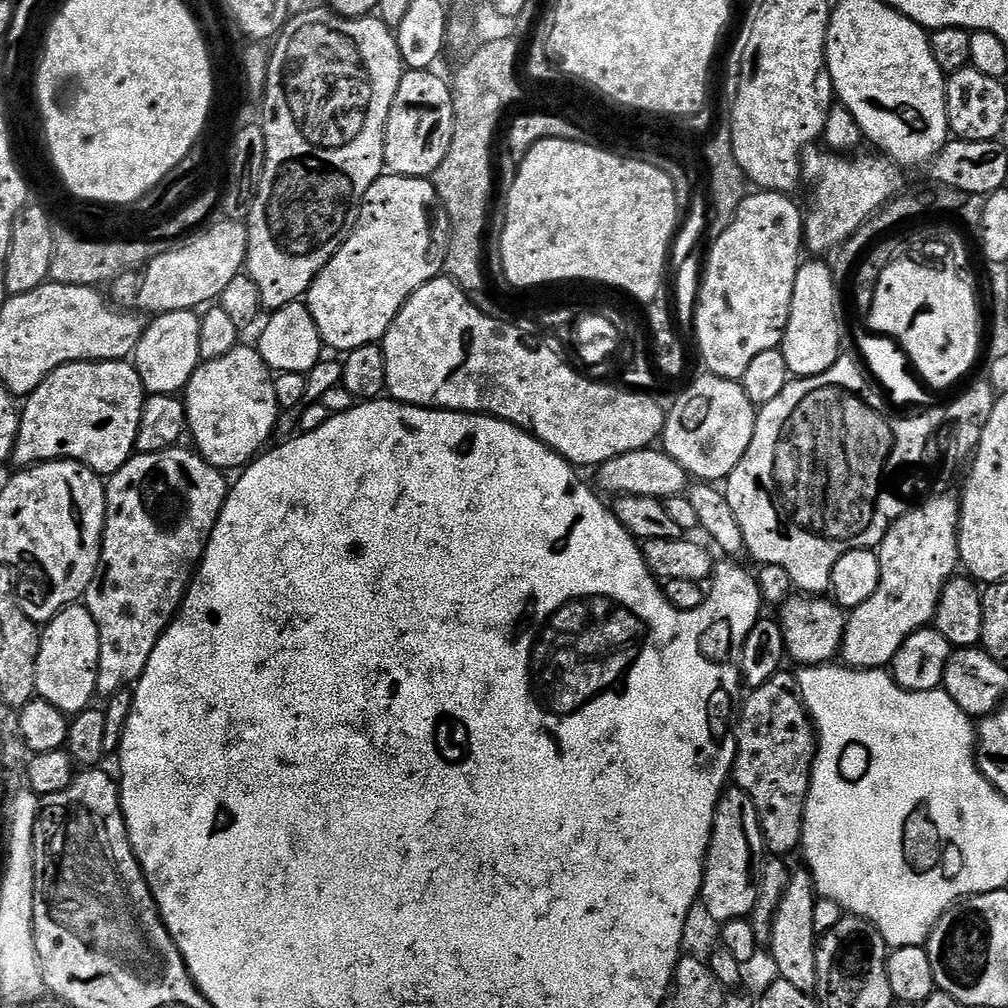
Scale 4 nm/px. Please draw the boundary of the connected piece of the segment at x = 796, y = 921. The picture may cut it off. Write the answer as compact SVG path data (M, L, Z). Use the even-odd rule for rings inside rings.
M807 870L793 871L788 878L786 894L782 894L782 902L778 902L778 914L774 914L772 927L772 960L776 963L775 975L781 980L790 982L797 990L815 993L818 982L818 966L816 965L816 949L818 933L814 930L814 906L816 905L816 887L812 874Z

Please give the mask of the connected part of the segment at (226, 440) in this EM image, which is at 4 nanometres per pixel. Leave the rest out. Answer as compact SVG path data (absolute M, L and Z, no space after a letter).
M237 346L222 358L200 363L182 393L184 413L188 419L187 429L194 434L195 451L207 464L212 464L221 470L243 469L261 455L266 448L264 443L277 431L277 421L282 415L278 398L274 394L274 376L267 362L260 357L255 347L244 347Z

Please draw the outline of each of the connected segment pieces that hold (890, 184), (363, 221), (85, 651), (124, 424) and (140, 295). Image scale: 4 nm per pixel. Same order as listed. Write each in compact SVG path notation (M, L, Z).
M809 150L802 157L802 180L812 191L812 201L808 208L806 204L804 212L804 243L812 254L824 254L820 252L831 253L845 244L871 216L894 199L905 187L905 173L883 154L860 156L816 151Z
M391 174L376 179L374 186L366 190L352 233L308 288L306 303L318 326L323 347L337 348L340 354L347 354L358 347L383 341L408 297L444 272L447 246L448 214L431 179Z
M83 606L62 609L43 625L40 633L36 696L65 714L84 711L97 699L99 649L98 626L88 609Z
M79 360L76 364L58 366L58 370L51 372L23 401L20 414L20 429L16 435L16 444L12 448L11 463L13 465L20 464L16 466L31 466L34 464L46 464L50 460L77 460L79 464L85 464L87 468L91 468L93 472L101 477L110 477L118 470L122 470L122 466L126 466L128 459L136 452L136 439L138 438L138 428L142 426L145 399L146 393L142 378L138 374L135 363L128 360Z
M218 220L155 256L142 271L124 272L116 277L110 284L111 299L121 309L135 310L141 314L178 310L190 312L219 301L228 283L245 271L248 263L248 226L238 220Z

